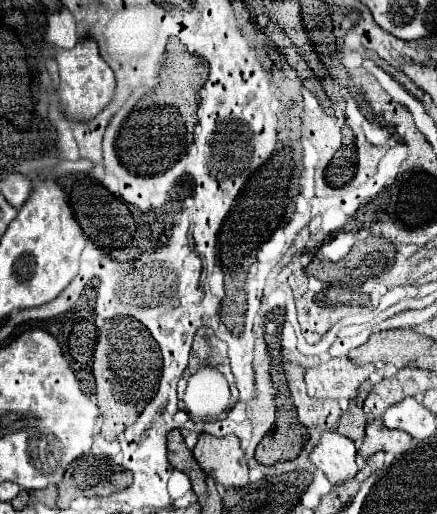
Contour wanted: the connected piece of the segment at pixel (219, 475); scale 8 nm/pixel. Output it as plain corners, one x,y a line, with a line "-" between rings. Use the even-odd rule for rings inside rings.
201,433
199,441
193,449
193,455
201,469
205,471
207,477
225,487
243,487
249,483
247,477
247,461
245,461
245,451
241,449
239,437
227,435
227,437
215,437
209,433
-
231,469
231,477
229,477

